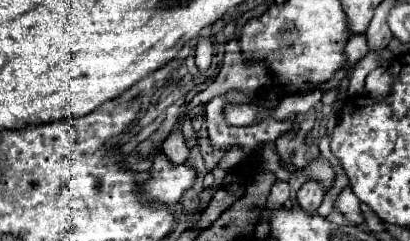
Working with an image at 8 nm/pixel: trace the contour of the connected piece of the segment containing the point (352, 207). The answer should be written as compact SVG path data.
M347 185L347 187L343 187L343 191L335 197L335 205L333 205L333 209L337 211L337 213L341 213L347 221L349 221L349 225L361 225L363 221L365 221L365 217L363 217L363 213L361 213L361 201L355 197L355 193L351 191L351 187Z

